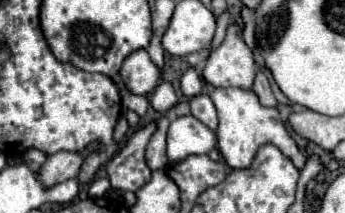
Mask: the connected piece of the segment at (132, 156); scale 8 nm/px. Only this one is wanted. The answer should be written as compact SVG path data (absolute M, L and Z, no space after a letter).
M148 124L142 130L138 130L128 140L128 144L106 164L106 172L114 190L136 192L140 186L144 186L150 180L152 170L144 160L144 150L154 130L156 124Z

